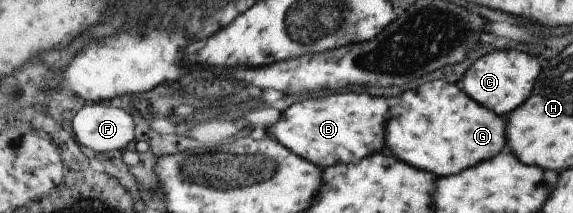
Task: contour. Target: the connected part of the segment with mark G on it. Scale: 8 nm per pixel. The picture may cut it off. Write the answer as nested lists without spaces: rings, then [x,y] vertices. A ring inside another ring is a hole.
[[[435,80],[419,86],[417,90],[405,92],[397,102],[389,102],[389,122],[387,122],[387,146],[393,154],[427,172],[437,172],[437,176],[459,174],[483,160],[497,156],[505,148],[505,120],[483,106],[475,106],[473,99],[465,96],[461,88]]]

